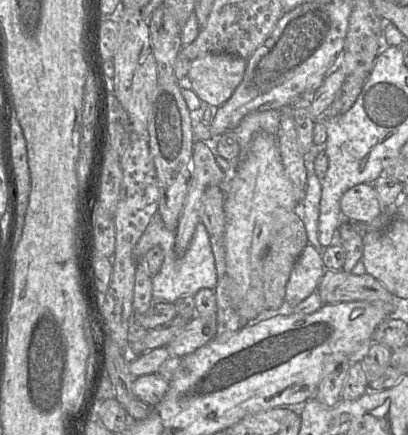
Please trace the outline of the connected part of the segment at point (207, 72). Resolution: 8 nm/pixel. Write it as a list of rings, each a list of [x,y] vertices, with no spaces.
[[[210,53],[190,64],[186,84],[203,104],[214,109],[225,104],[242,82],[247,60],[224,53]]]

